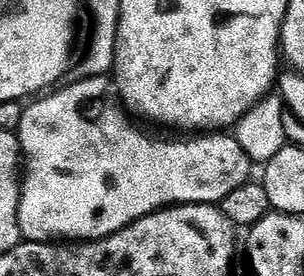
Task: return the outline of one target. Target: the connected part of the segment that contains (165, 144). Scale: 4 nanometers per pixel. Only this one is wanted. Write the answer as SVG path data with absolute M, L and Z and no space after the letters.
M93 75L91 79L79 78L77 82L70 83L67 87L59 86L57 90L50 93L55 93L55 95L47 94L45 97L35 98L29 104L31 107L27 106L22 112L22 120L16 132L18 145L21 154L24 156L24 174L20 179L22 189L20 222L23 236L28 237L29 242L49 243L61 239L66 241L93 241L107 235L115 235L120 229L132 225L135 219L142 219L152 211L161 211L167 205L181 205L184 203L221 204L224 195L232 193L232 189L244 185L251 178L252 164L250 158L246 156L244 149L240 149L237 138L233 134L190 133L187 134L190 135L187 139L157 139L156 136L141 131L136 124L130 123L130 119L132 120L131 112L116 98L115 84L107 76Z

